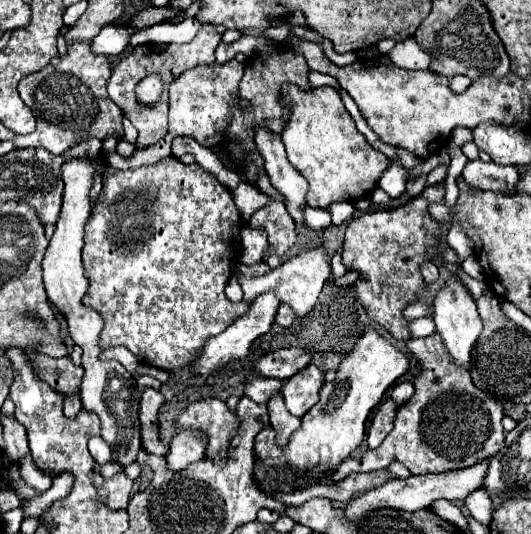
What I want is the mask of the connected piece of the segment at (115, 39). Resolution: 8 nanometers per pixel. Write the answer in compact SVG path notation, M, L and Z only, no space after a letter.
M108 24L92 40L92 52L106 54L106 56L118 56L128 48L128 42L136 32L138 32L136 28L128 28L126 24Z

